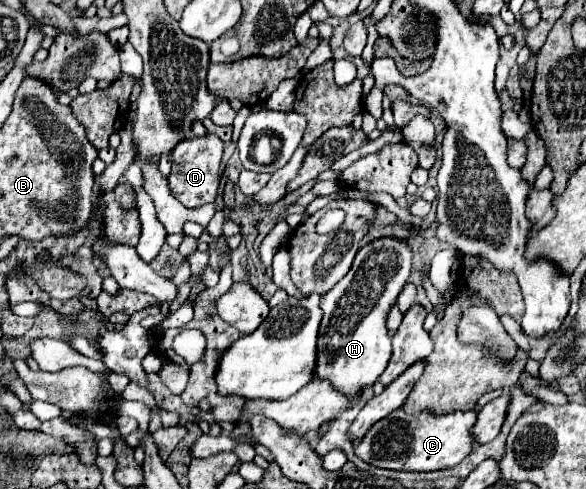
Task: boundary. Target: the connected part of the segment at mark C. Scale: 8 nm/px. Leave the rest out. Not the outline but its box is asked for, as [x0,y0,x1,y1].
[355,408,475,472]

